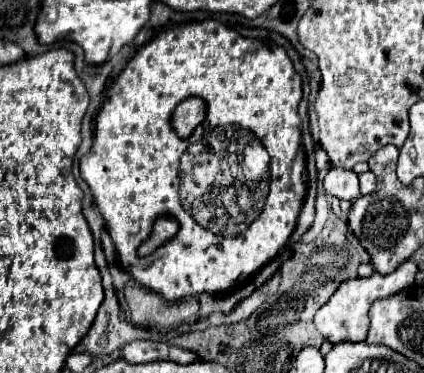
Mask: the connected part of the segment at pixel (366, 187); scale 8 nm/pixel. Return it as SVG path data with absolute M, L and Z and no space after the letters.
M365 172L365 174L359 174L359 182L361 182L361 194L369 194L375 190L377 178L375 178L375 174Z

